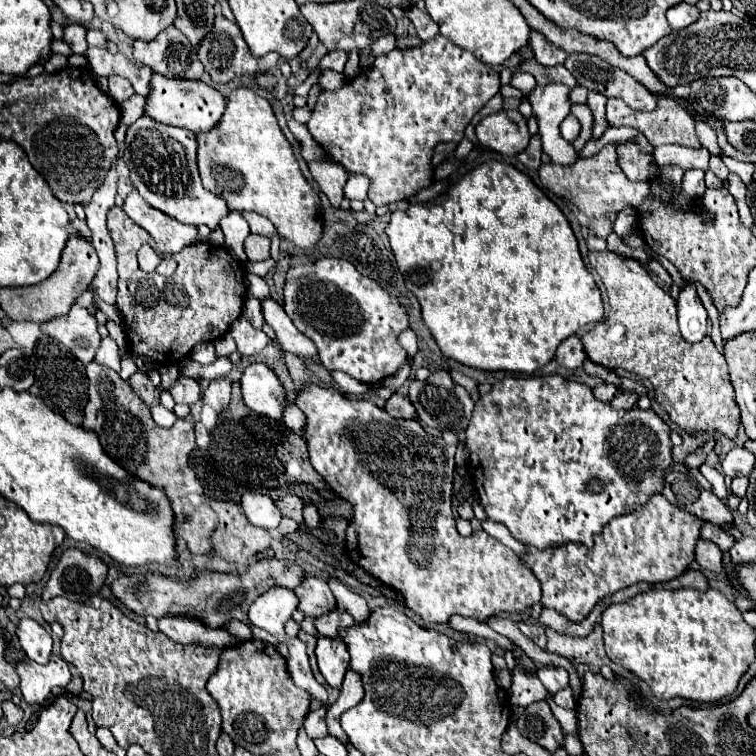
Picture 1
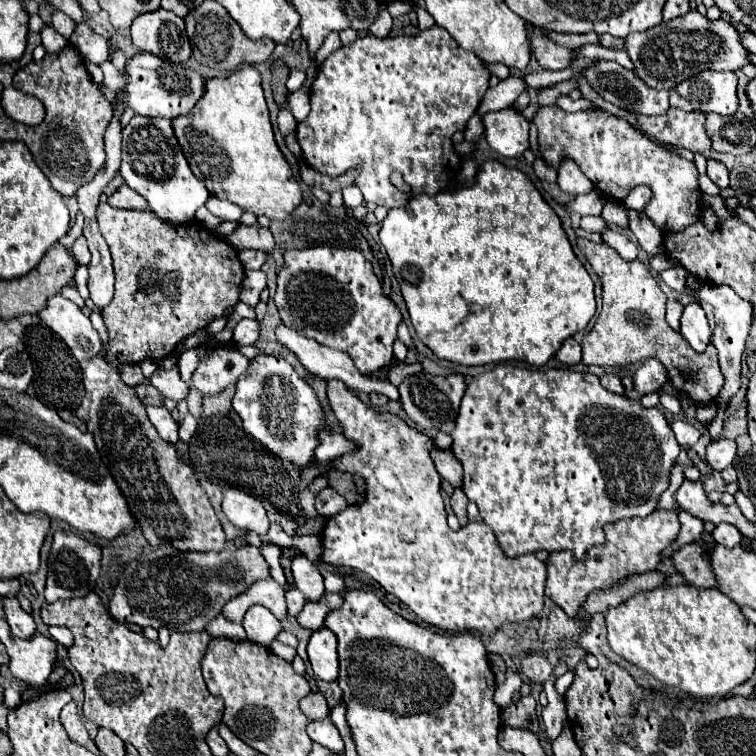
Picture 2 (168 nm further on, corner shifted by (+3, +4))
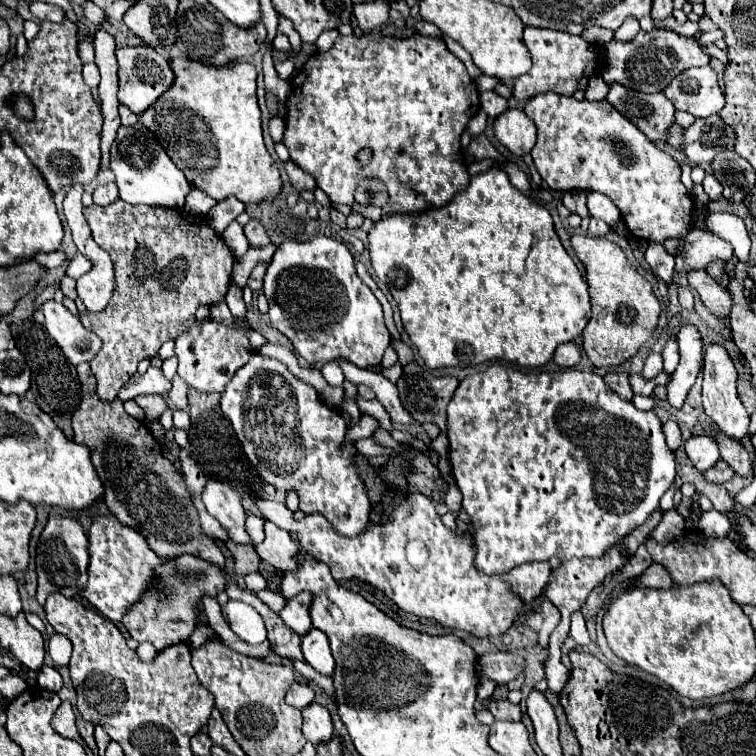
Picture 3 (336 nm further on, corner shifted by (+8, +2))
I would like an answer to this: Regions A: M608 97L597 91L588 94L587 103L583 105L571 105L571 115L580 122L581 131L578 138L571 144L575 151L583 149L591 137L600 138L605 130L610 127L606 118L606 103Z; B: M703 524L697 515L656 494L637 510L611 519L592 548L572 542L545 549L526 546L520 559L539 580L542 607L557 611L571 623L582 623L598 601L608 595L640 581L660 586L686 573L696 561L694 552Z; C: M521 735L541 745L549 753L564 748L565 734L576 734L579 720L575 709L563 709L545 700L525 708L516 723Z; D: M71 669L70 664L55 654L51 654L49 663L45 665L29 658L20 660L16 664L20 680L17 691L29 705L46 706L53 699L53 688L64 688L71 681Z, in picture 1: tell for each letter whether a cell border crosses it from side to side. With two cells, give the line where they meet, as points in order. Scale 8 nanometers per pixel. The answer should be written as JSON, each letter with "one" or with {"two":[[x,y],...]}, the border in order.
{"A":{"two":[[586,103],[592,113],[592,136]]},"B":"one","C":{"two":[[550,701],[549,706],[552,714],[564,734]]},"D":"one"}

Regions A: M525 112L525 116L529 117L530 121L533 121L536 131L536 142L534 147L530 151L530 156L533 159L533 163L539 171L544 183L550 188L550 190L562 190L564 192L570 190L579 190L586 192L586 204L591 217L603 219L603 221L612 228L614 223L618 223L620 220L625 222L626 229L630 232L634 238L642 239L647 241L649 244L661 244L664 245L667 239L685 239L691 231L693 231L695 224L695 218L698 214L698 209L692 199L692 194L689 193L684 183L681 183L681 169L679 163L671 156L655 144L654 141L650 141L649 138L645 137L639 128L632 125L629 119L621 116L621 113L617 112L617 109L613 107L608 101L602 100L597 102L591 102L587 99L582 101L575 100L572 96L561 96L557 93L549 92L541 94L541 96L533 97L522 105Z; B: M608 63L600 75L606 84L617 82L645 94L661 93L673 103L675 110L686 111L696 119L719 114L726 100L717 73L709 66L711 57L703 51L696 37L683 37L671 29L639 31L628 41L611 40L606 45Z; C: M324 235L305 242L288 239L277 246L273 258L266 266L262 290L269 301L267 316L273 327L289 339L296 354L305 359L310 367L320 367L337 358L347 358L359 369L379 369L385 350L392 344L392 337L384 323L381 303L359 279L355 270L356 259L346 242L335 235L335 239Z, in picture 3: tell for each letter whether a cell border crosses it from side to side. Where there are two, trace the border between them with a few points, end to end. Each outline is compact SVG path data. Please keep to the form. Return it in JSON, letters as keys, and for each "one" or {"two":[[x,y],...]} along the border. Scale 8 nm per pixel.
{"A":{"two":[[586,192],[588,190],[595,190],[604,194],[619,209],[622,219]]},"B":{"two":[[708,65],[685,69],[663,91]]},"C":"one"}

